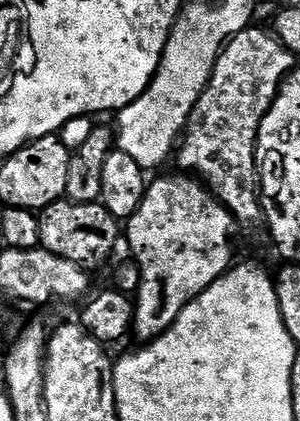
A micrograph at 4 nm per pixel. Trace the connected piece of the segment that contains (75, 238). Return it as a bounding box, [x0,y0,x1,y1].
[40,199,123,271]

